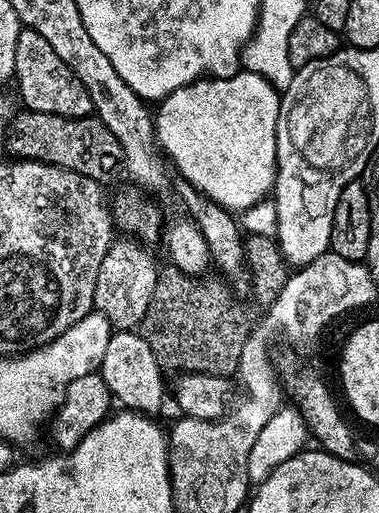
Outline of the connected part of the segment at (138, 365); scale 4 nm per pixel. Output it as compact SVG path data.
M118 330L113 333L110 344L106 344L106 356L98 372L106 384L109 394L125 410L135 410L137 414L156 416L164 406L165 371L151 351L150 344L137 332Z

